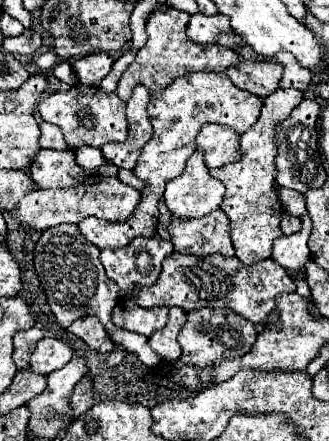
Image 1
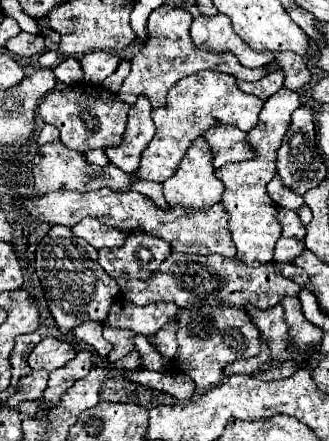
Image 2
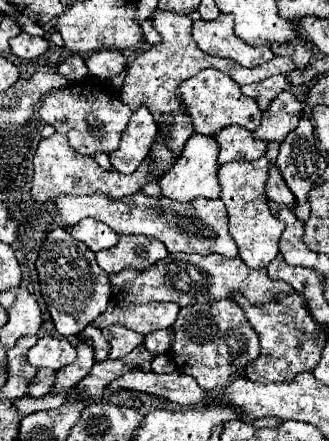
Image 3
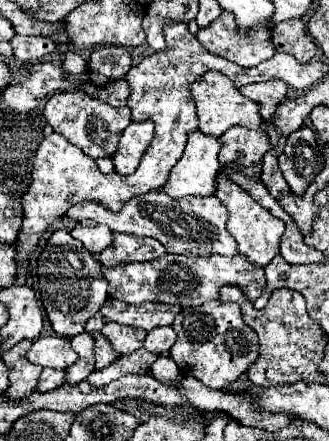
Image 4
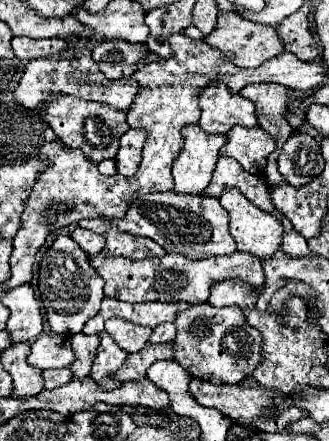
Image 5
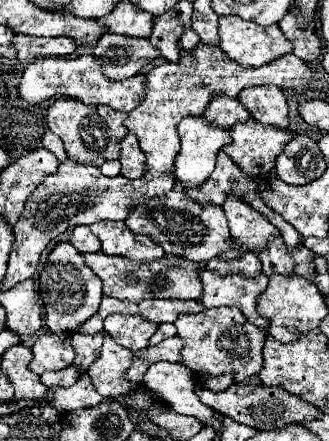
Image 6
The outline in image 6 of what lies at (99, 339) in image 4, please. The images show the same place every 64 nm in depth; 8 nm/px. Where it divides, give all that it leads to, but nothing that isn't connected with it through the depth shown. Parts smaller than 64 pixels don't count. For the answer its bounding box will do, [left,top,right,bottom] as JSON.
[86,334,138,400]

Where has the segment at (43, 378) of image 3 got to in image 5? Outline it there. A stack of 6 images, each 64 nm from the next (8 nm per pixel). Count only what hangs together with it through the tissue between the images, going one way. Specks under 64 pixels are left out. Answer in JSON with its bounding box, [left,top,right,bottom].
[44,368,72,388]

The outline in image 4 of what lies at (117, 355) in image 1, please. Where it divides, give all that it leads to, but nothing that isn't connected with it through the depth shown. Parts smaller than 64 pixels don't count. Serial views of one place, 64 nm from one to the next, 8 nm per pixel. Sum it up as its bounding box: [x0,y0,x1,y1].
[102,322,148,354]

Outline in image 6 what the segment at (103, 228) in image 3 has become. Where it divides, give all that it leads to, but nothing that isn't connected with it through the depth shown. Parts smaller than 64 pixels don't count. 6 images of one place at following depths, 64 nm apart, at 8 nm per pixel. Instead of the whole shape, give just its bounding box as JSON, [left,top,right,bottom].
[70,226,100,254]

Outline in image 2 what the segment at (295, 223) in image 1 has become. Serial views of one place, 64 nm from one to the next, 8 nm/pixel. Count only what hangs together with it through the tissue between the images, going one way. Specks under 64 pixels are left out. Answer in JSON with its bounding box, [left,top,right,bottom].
[278,208,306,240]

